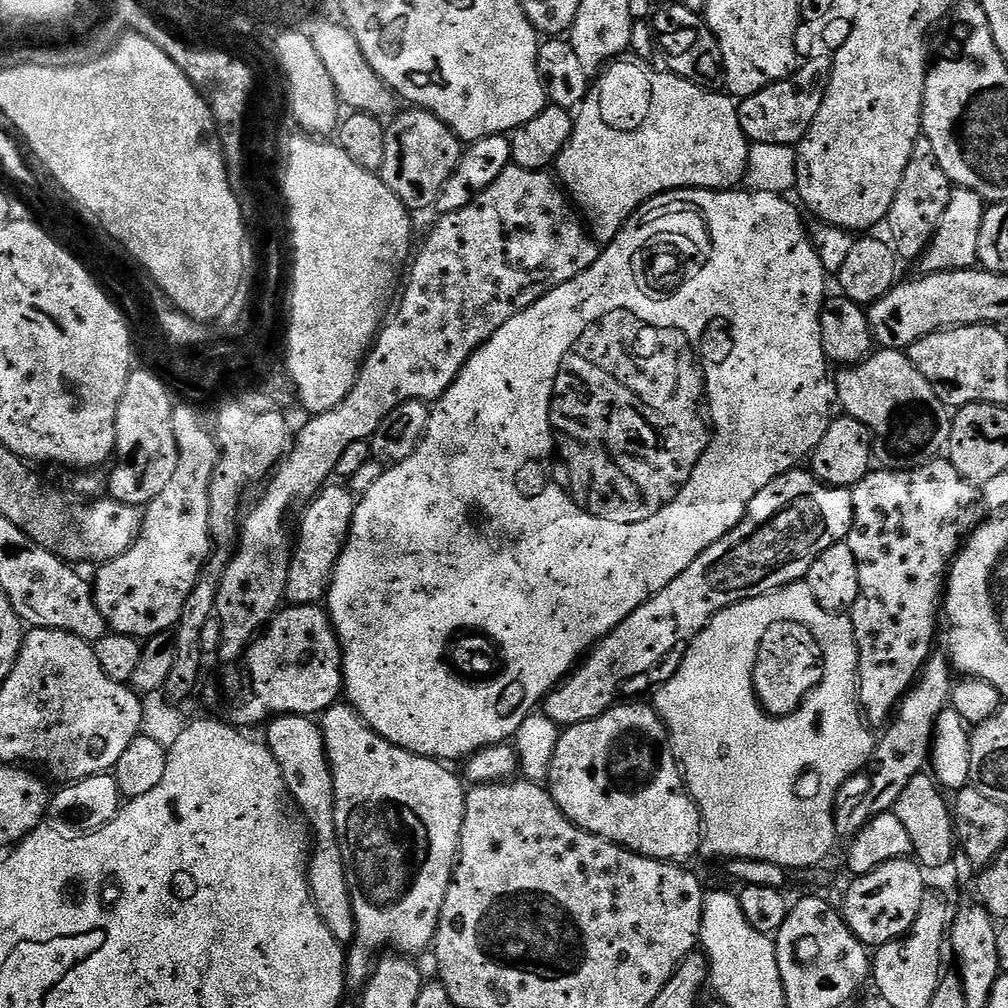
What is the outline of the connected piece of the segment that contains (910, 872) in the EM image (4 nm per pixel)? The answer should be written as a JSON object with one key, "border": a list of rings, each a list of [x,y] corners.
{"border":[[[915,859],[891,860],[870,874],[855,877],[844,896],[842,915],[850,930],[863,944],[879,946],[906,934],[918,918],[926,891],[925,869]]]}

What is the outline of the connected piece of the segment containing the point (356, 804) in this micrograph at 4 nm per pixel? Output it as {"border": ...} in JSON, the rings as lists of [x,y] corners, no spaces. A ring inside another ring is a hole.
{"border":[[[347,702],[333,704],[331,708],[323,712],[322,719],[318,725],[324,733],[325,750],[328,751],[329,766],[333,774],[334,818],[337,824],[337,838],[340,840],[342,856],[345,860],[345,872],[348,875],[349,892],[350,898],[353,900],[354,922],[356,923],[356,936],[353,937],[350,947],[346,952],[346,980],[349,985],[357,984],[357,986],[360,986],[372,974],[374,957],[377,954],[383,953],[386,949],[394,949],[402,954],[416,954],[412,952],[424,952],[427,948],[429,951],[433,947],[436,931],[440,925],[442,902],[446,902],[446,890],[450,886],[452,873],[456,870],[456,862],[460,855],[460,835],[464,825],[466,784],[460,776],[461,781],[448,769],[451,767],[447,763],[431,760],[413,752],[407,752],[390,742],[386,742],[386,738],[382,738],[377,734],[352,709],[352,705]]]}

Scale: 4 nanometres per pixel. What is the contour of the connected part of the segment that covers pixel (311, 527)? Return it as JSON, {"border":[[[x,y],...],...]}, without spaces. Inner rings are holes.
{"border":[[[332,482],[321,488],[305,507],[309,508],[300,520],[300,533],[294,536],[288,585],[284,591],[289,605],[320,604],[327,597],[336,563],[348,541],[358,499],[351,488],[336,483],[340,482]]]}

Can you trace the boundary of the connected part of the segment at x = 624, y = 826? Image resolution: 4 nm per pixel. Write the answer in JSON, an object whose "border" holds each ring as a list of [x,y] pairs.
{"border":[[[620,702],[590,722],[565,727],[546,787],[568,820],[629,852],[683,865],[701,851],[700,811],[684,783],[668,727],[651,703]]]}

